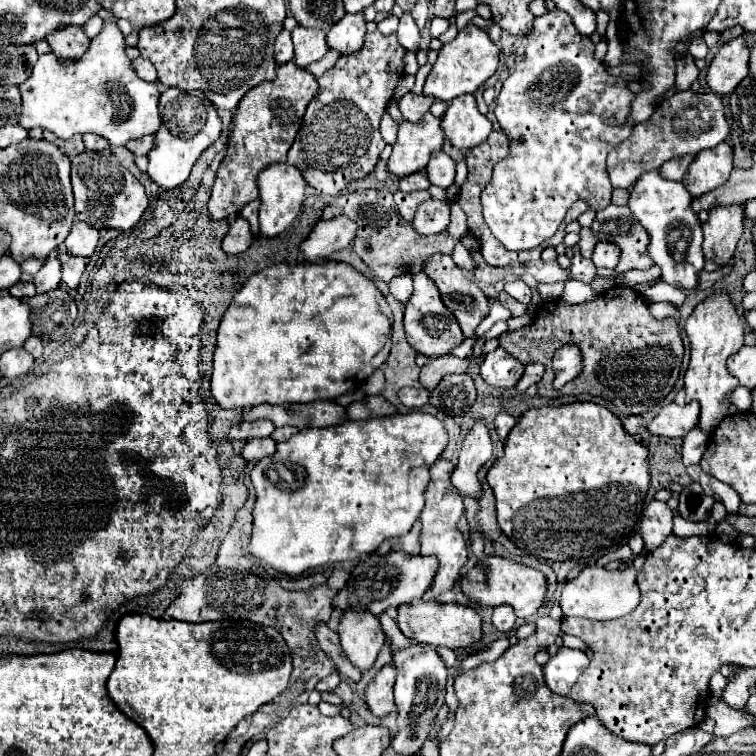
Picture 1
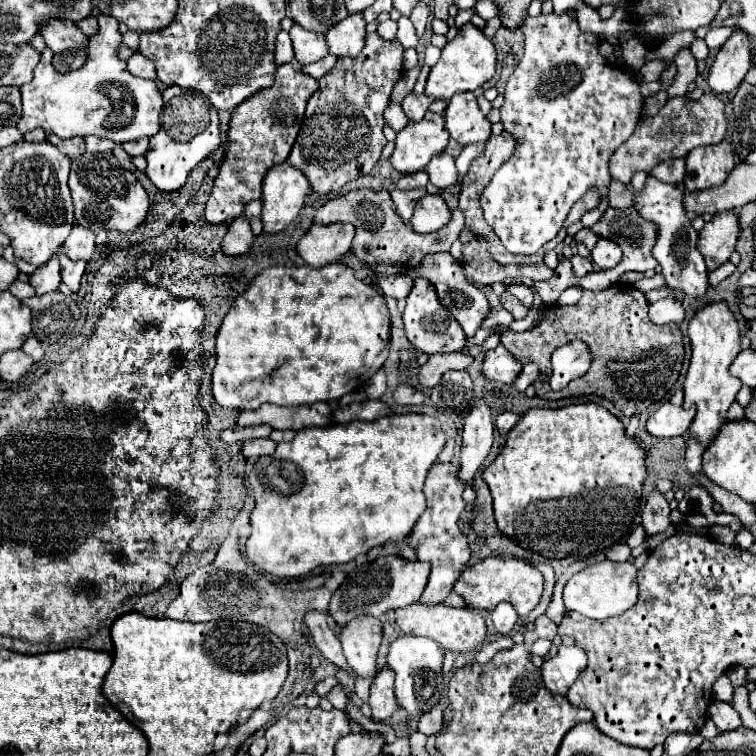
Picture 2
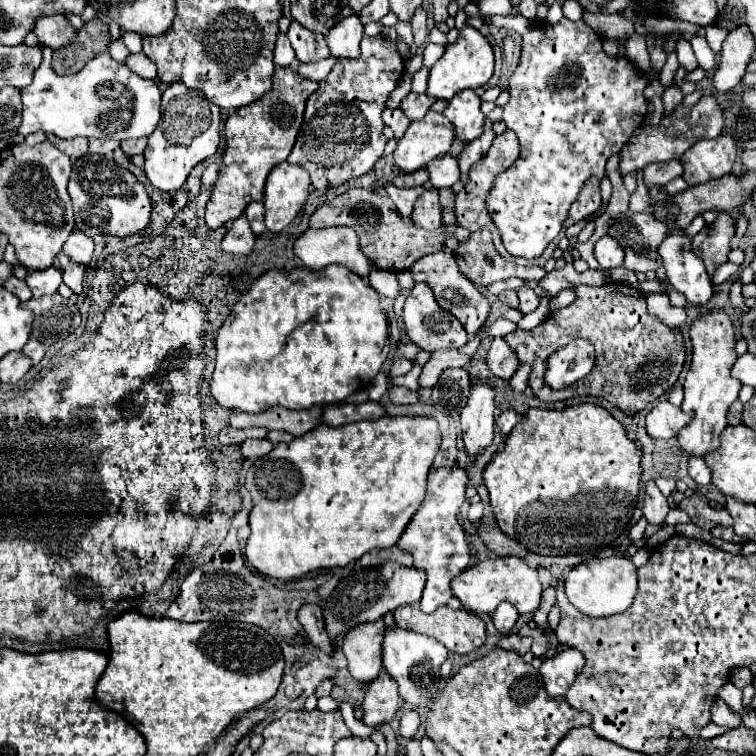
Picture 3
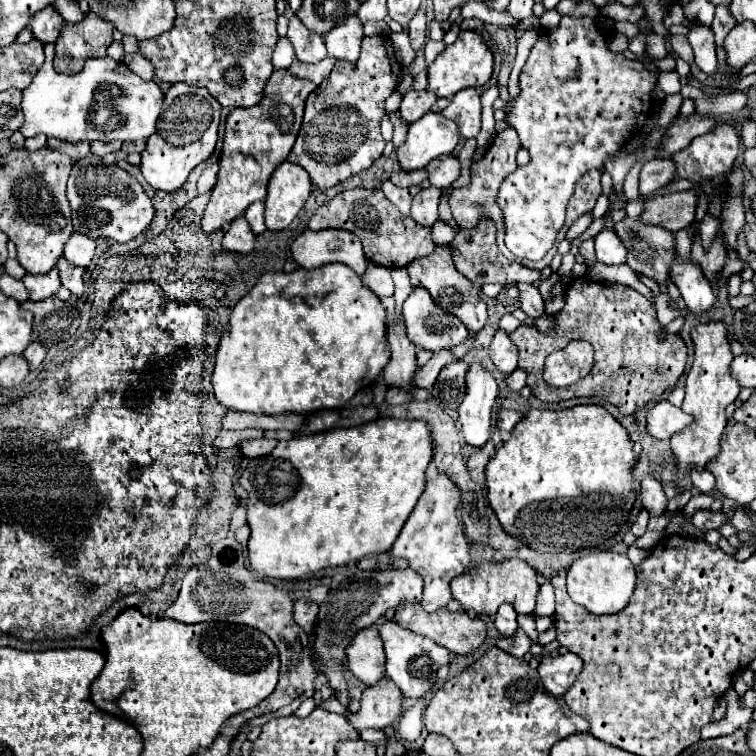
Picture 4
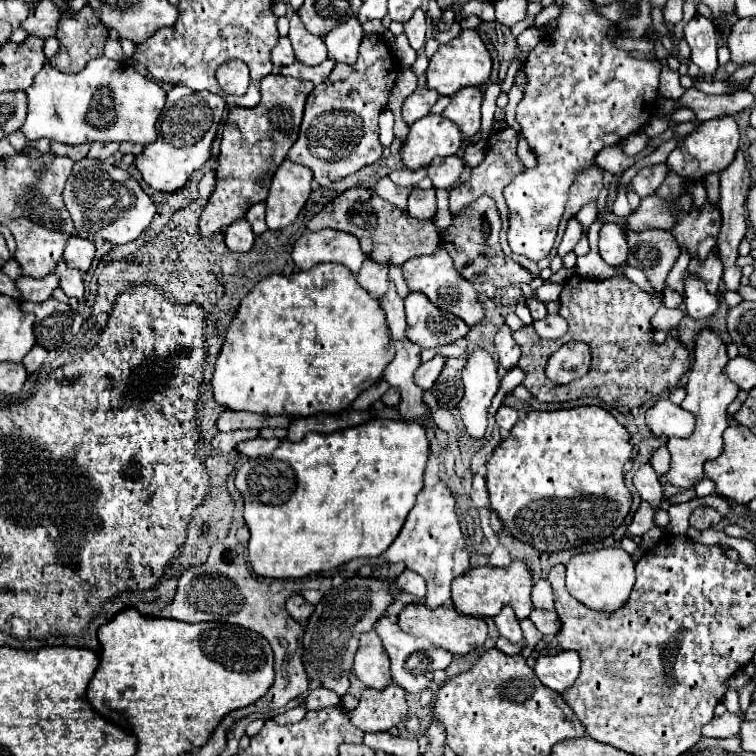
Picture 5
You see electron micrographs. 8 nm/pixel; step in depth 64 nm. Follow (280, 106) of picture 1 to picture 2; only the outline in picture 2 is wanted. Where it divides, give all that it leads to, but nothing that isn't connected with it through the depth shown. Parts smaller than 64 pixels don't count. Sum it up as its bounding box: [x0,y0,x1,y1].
[206,64,318,224]

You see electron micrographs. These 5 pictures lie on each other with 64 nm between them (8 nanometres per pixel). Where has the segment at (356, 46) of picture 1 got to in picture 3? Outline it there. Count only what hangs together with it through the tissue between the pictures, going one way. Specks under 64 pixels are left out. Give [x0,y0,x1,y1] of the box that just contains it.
[326,14,364,58]

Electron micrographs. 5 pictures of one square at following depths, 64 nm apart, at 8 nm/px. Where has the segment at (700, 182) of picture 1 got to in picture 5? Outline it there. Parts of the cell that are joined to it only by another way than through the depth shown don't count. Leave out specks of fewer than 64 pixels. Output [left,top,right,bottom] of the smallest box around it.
[666,116,740,180]

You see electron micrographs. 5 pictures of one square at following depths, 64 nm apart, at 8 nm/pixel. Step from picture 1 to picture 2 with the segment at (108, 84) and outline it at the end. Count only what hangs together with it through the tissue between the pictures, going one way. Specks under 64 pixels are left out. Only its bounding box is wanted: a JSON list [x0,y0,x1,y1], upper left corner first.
[18,14,162,144]

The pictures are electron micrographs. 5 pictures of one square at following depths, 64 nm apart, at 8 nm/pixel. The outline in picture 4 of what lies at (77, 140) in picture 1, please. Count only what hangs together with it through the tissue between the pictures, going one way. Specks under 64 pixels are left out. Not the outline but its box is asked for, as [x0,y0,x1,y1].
[48,138,90,160]

